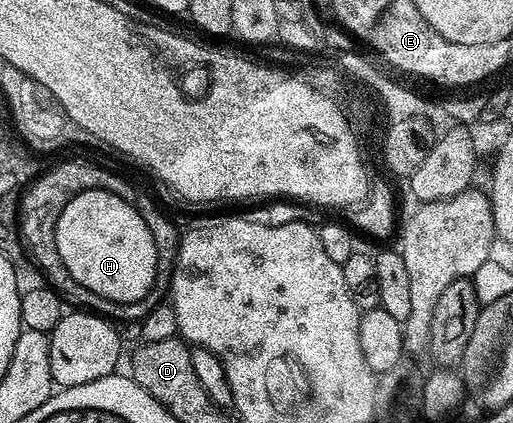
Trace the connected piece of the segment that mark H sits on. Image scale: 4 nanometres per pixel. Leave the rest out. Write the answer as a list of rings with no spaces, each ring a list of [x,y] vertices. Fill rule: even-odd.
[[[94,187],[75,195],[75,199],[71,199],[71,203],[67,203],[67,207],[63,207],[63,215],[59,215],[59,223],[55,227],[55,247],[59,247],[59,259],[63,259],[63,267],[67,267],[67,271],[71,271],[71,279],[75,279],[75,283],[87,287],[87,291],[91,291],[103,299],[111,299],[115,303],[135,303],[139,299],[143,299],[152,291],[153,285],[157,281],[157,248],[153,232],[147,227],[142,210],[138,206],[136,209],[135,206],[133,201],[124,201],[111,191]]]

